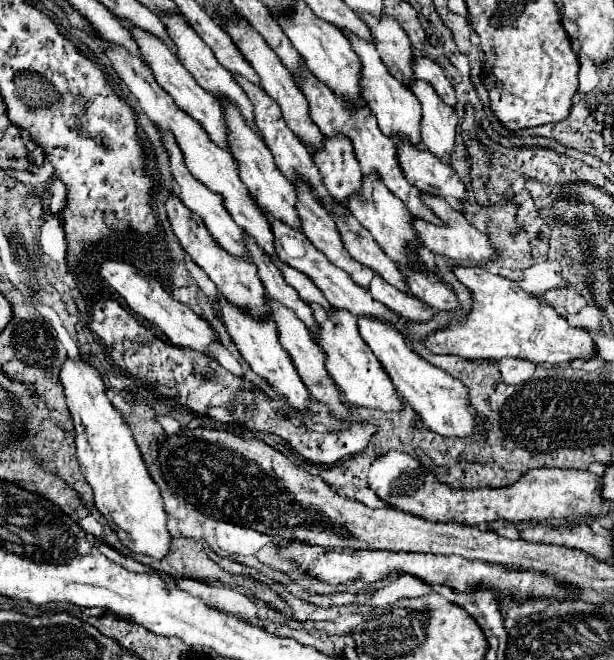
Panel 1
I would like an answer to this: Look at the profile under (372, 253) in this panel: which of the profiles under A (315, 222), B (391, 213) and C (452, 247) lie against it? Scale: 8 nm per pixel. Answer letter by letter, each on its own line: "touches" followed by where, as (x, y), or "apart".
A: touches (348, 251)
B: touches (374, 240)
C: apart

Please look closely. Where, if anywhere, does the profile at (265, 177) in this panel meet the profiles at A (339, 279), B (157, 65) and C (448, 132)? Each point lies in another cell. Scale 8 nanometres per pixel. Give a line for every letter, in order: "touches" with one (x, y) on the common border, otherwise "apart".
A: touches (283, 222)
B: touches (225, 123)
C: apart

